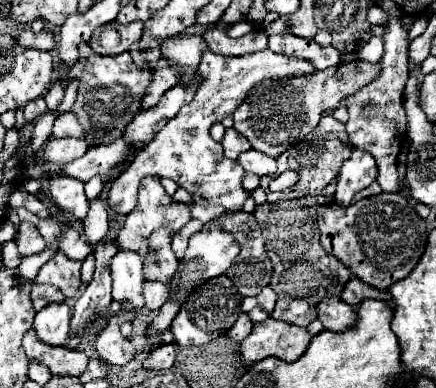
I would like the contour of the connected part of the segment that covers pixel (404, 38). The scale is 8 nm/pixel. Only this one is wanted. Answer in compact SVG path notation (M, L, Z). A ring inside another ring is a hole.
M388 17L386 35L384 35L384 55L380 59L380 75L356 91L352 97L344 101L348 107L350 119L346 123L346 131L350 143L356 149L368 151L378 163L378 183L384 191L398 191L398 153L406 139L406 113L402 105L404 79L408 79L408 33L400 27L400 17Z

